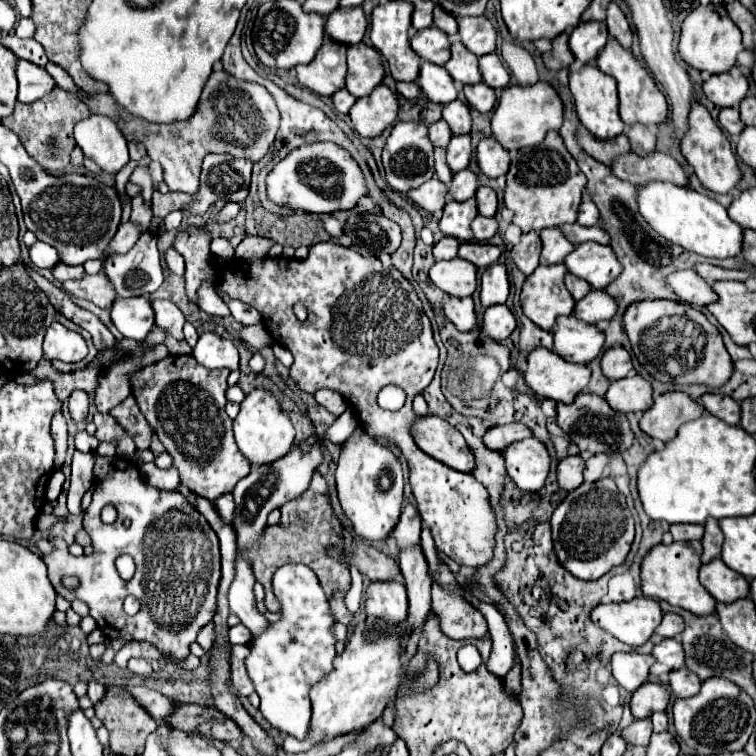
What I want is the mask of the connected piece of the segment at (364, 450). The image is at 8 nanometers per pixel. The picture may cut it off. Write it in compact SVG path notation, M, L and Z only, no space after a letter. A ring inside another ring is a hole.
M360 426L346 442L342 442L340 460L336 468L336 486L342 510L352 520L356 534L368 540L382 540L390 534L402 514L402 466L388 446L368 436L368 432L364 432L364 428ZM384 470L388 470L392 476L392 486L388 490L382 490L378 482Z

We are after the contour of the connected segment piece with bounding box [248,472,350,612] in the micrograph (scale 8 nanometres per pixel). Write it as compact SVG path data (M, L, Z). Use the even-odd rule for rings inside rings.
M314 472L310 488L294 498L292 502L286 502L280 508L282 516L280 516L280 524L276 526L268 526L264 528L262 536L260 536L260 544L256 544L256 548L252 548L252 552L248 552L248 560L252 560L252 572L256 576L256 582L260 582L266 590L266 606L270 612L278 612L280 610L280 602L276 600L276 596L272 594L272 574L288 564L288 562L300 562L306 564L314 570L314 574L318 576L328 600L334 596L336 588L344 588L344 592L350 588L350 572L346 568L346 564L332 556L330 550L336 548L340 550L344 544L342 536L342 522L338 520L338 516L334 514L332 506L330 506L330 498L328 498L328 486L326 480Z

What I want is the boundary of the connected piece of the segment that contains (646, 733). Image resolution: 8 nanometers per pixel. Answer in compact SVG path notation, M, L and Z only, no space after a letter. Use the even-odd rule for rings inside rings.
M634 720L626 730L622 730L622 736L628 744L640 744L648 746L650 736L652 736L652 720Z

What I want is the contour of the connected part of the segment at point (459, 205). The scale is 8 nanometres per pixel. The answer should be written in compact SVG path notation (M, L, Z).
M470 198L466 202L448 202L444 206L444 216L440 220L440 230L446 236L454 236L460 242L472 242L472 228L470 222L476 218L478 210L476 210L476 200Z

